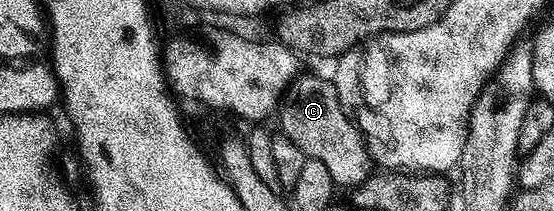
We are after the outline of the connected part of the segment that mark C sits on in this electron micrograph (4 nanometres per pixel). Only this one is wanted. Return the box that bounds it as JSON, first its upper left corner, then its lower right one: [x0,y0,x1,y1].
[277,74,373,187]

